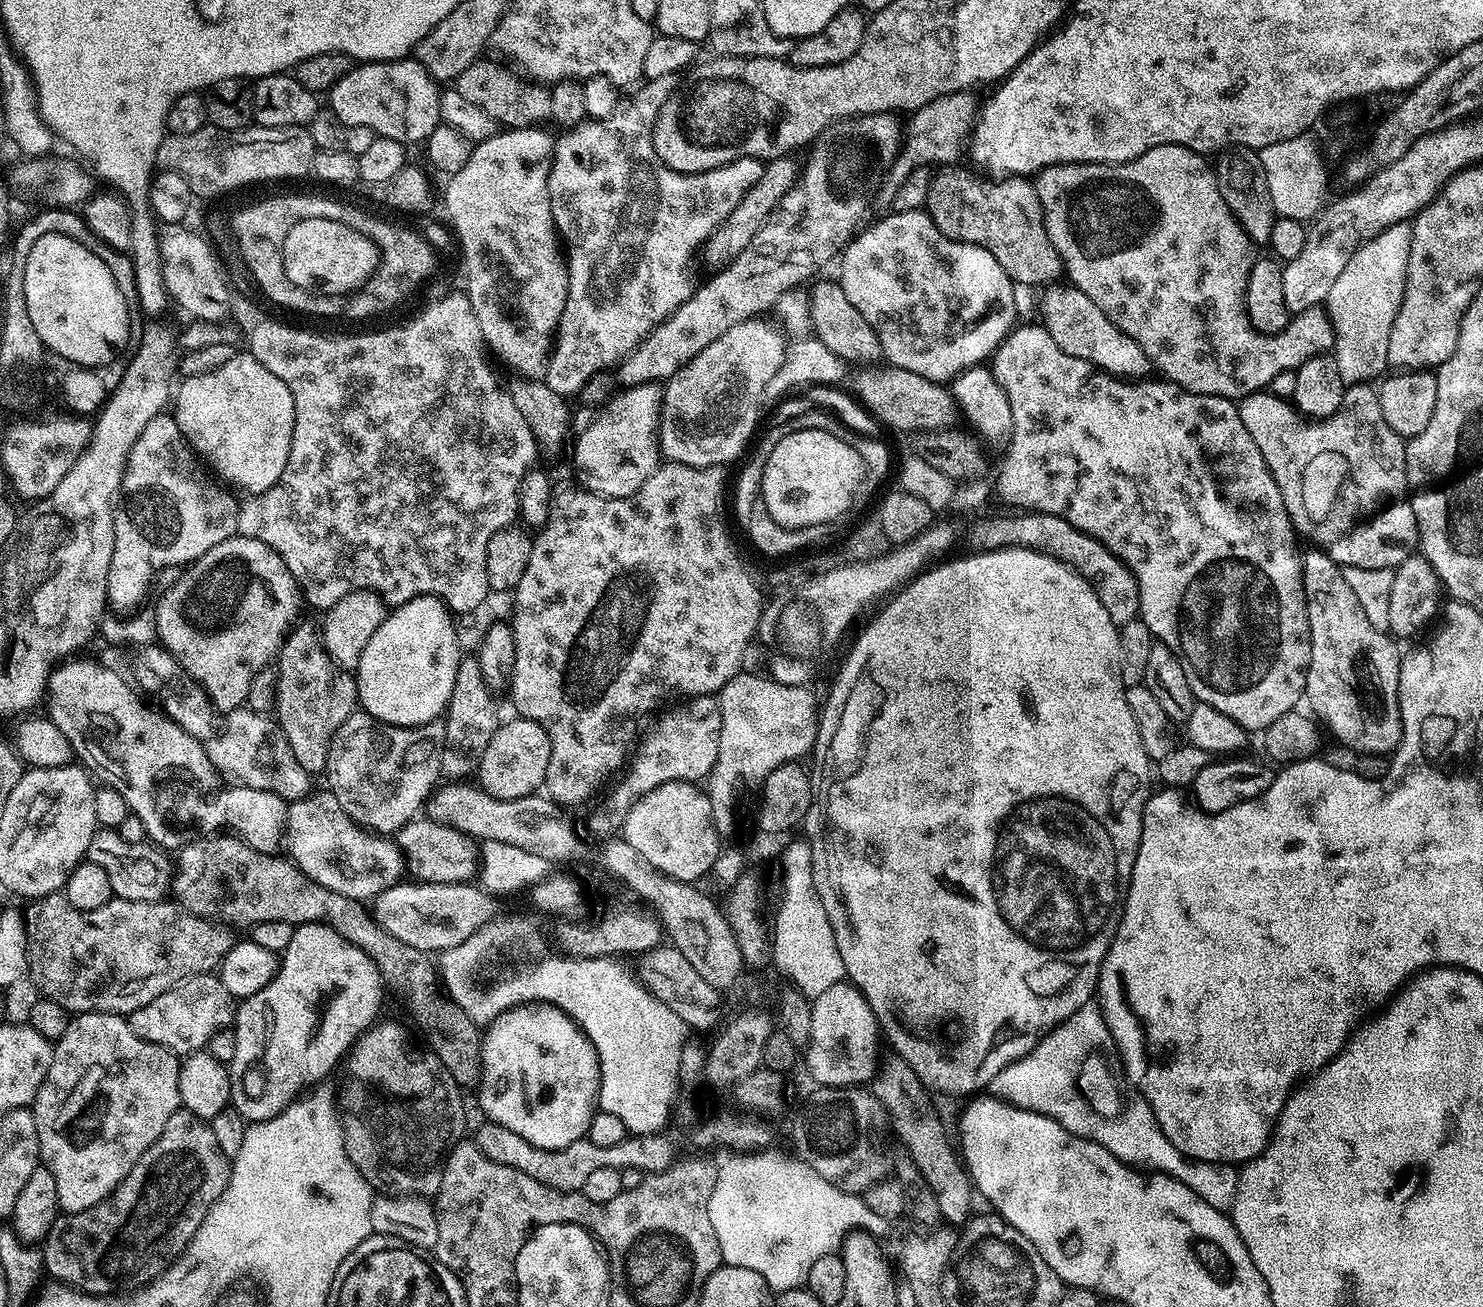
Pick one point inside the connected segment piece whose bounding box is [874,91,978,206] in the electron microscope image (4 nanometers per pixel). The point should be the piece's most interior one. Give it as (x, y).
(934, 134)

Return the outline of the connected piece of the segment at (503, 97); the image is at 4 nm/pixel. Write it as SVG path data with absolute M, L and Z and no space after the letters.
M484 58L476 62L454 81L454 86L466 102L474 102L481 110L486 110L490 118L496 121L497 125L509 128L531 128L543 125L552 115L550 110L551 91L545 85L530 83L524 80L520 82L512 73L503 72L496 65L487 64Z

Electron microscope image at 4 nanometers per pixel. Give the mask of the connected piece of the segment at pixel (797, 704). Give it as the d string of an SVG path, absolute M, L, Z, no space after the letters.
M747 670L741 671L734 678L730 678L730 682L726 682L726 686L720 689L718 699L720 701L720 709L722 710L722 734L718 742L718 758L712 767L712 773L706 777L706 791L710 798L710 806L712 807L712 820L716 823L717 829L725 830L724 828L732 828L736 824L736 808L740 808L752 795L755 797L757 793L763 789L764 780L770 774L770 770L774 770L783 764L790 764L799 761L800 756L804 756L813 751L816 743L816 725L818 723L818 700L816 704L816 696L812 693L811 687L803 684L783 684L777 680L769 678L767 675L755 676Z

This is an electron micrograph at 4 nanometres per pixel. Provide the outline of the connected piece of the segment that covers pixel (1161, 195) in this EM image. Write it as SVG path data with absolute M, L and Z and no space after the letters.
M1163 144L1148 148L1146 154L1134 158L1125 164L1055 164L1049 168L1043 168L1035 177L1034 183L1038 190L1038 198L1042 202L1044 221L1050 242L1054 250L1058 250L1060 261L1064 263L1064 270L1071 287L1082 290L1118 330L1122 330L1148 355L1148 363L1157 373L1162 374L1163 379L1177 384L1179 388L1185 388L1194 394L1206 394L1207 396L1224 396L1226 399L1236 402L1248 396L1251 392L1259 392L1267 389L1277 374L1283 372L1295 372L1310 358L1322 356L1333 351L1336 343L1336 327L1332 324L1332 318L1328 314L1322 315L1321 320L1308 320L1310 318L1292 318L1288 325L1277 336L1263 336L1258 330L1252 328L1250 318L1246 314L1244 295L1246 294L1246 282L1250 278L1253 260L1257 259L1258 248L1250 237L1242 230L1240 223L1234 218L1230 206L1226 206L1226 198L1218 190L1216 173L1211 163L1207 164L1201 153L1190 150L1186 146L1177 144Z

